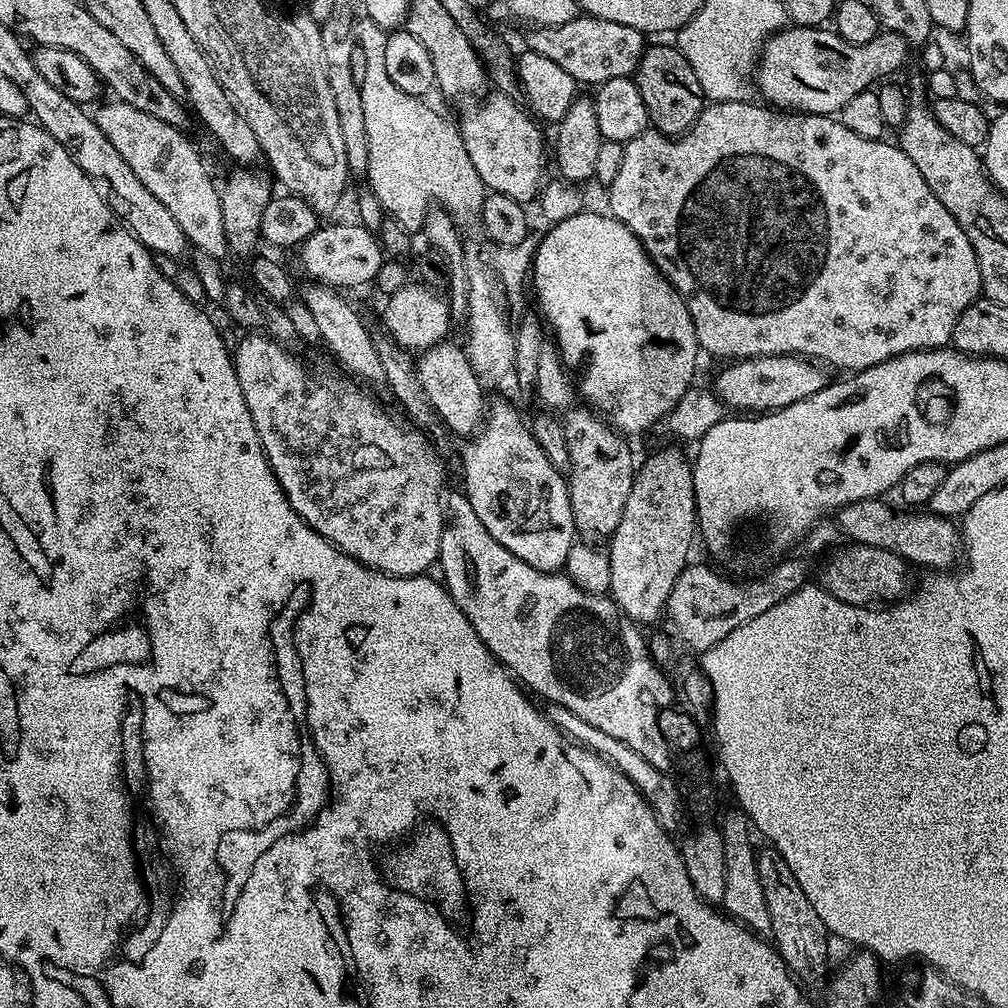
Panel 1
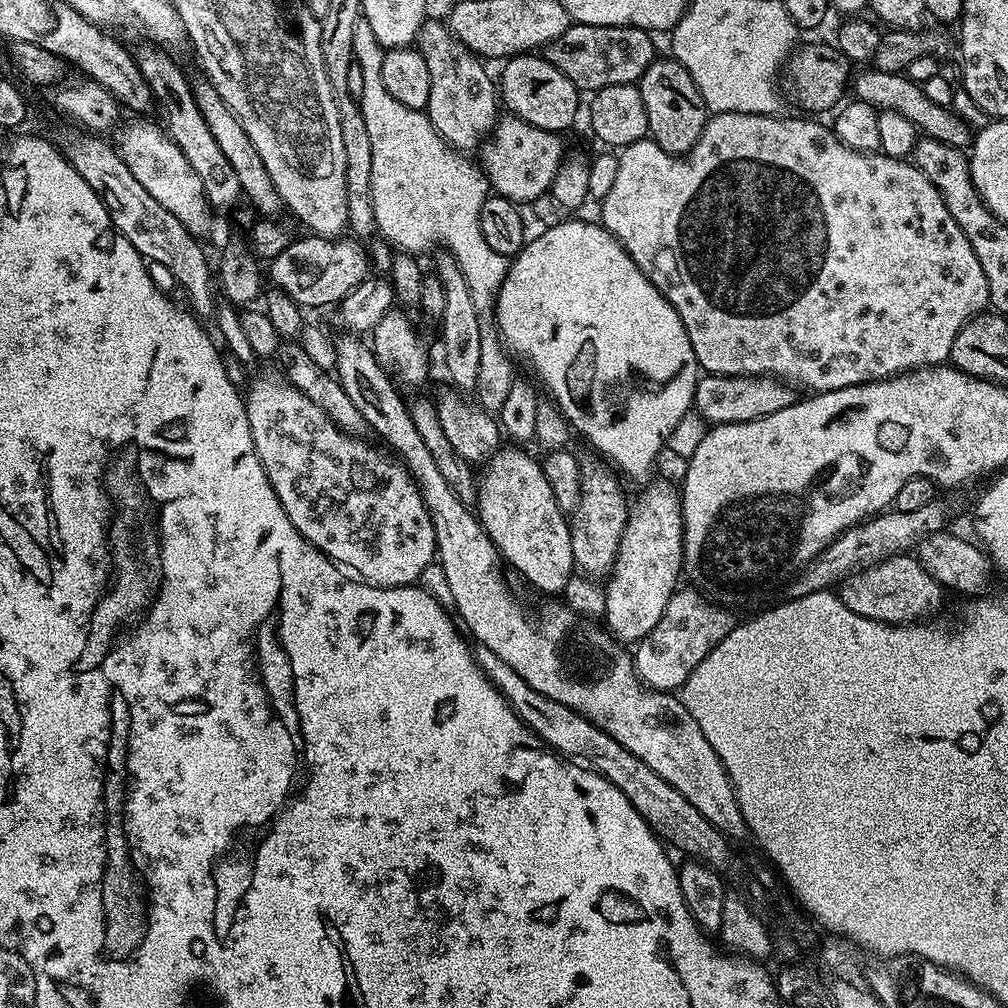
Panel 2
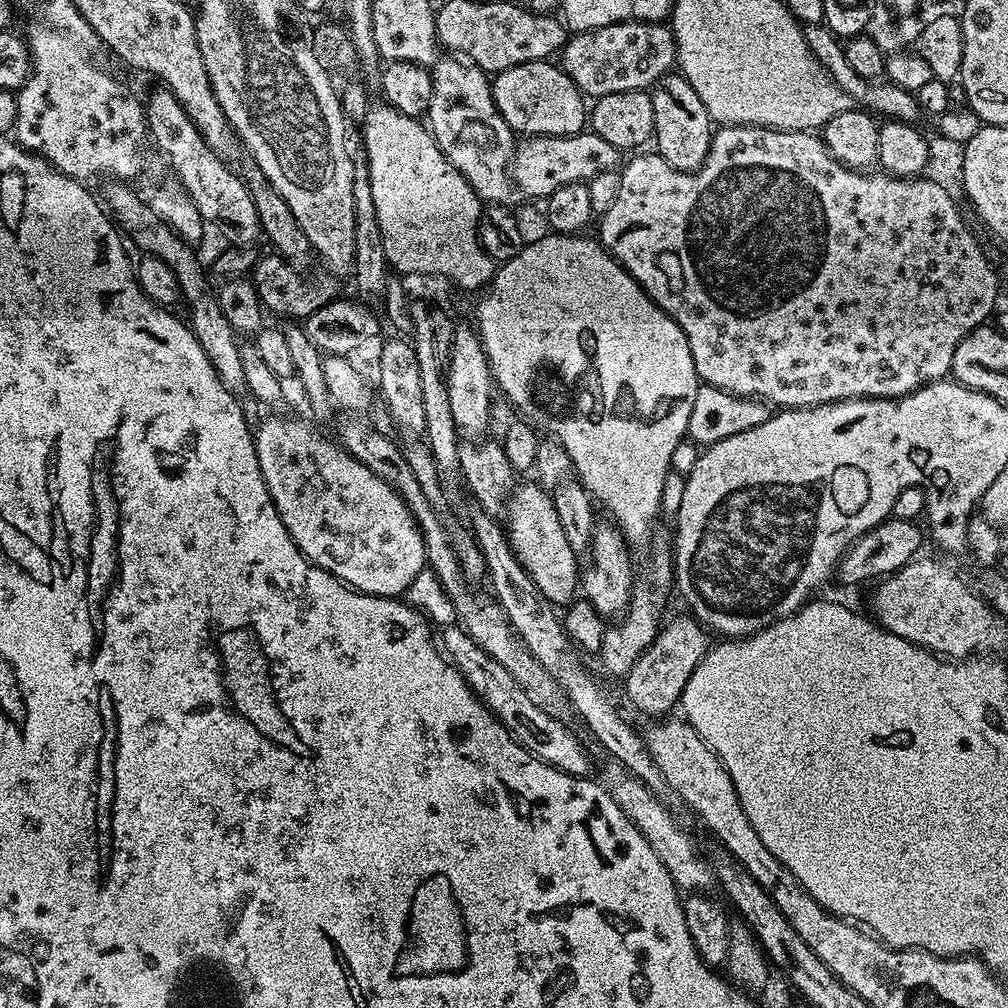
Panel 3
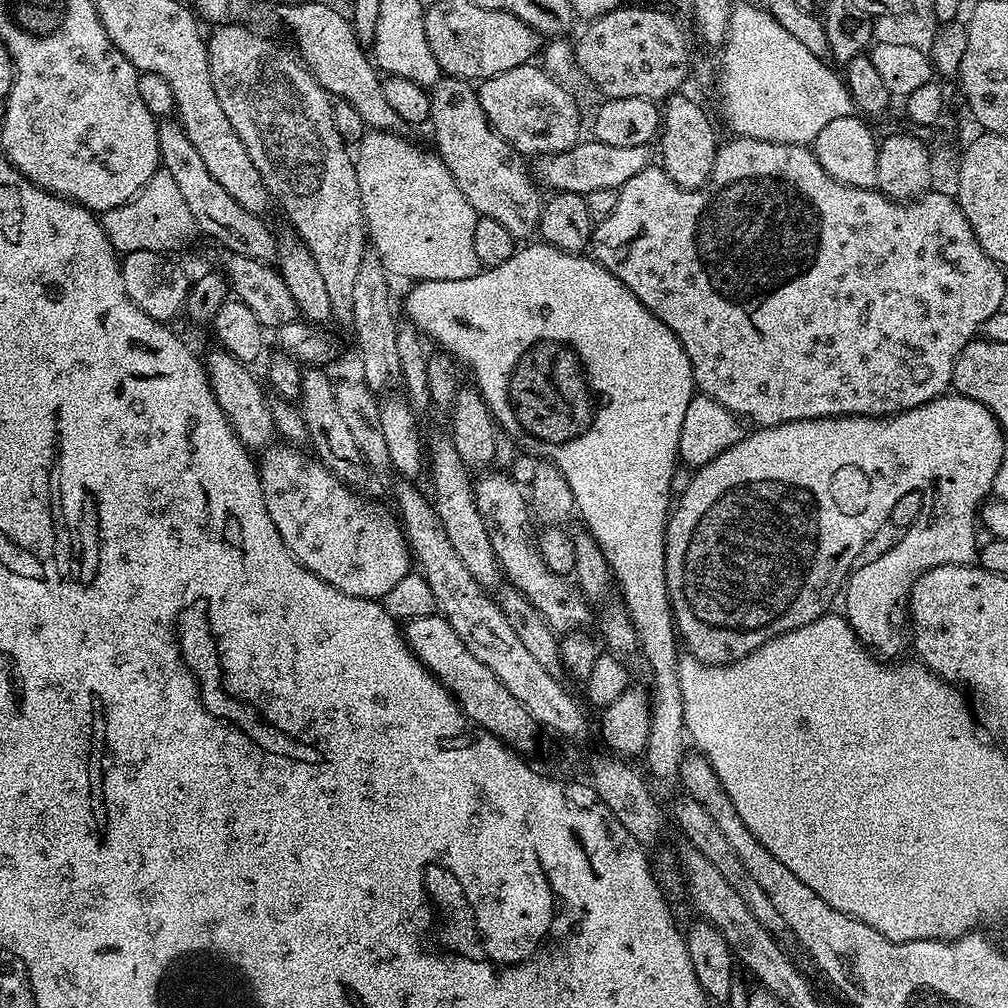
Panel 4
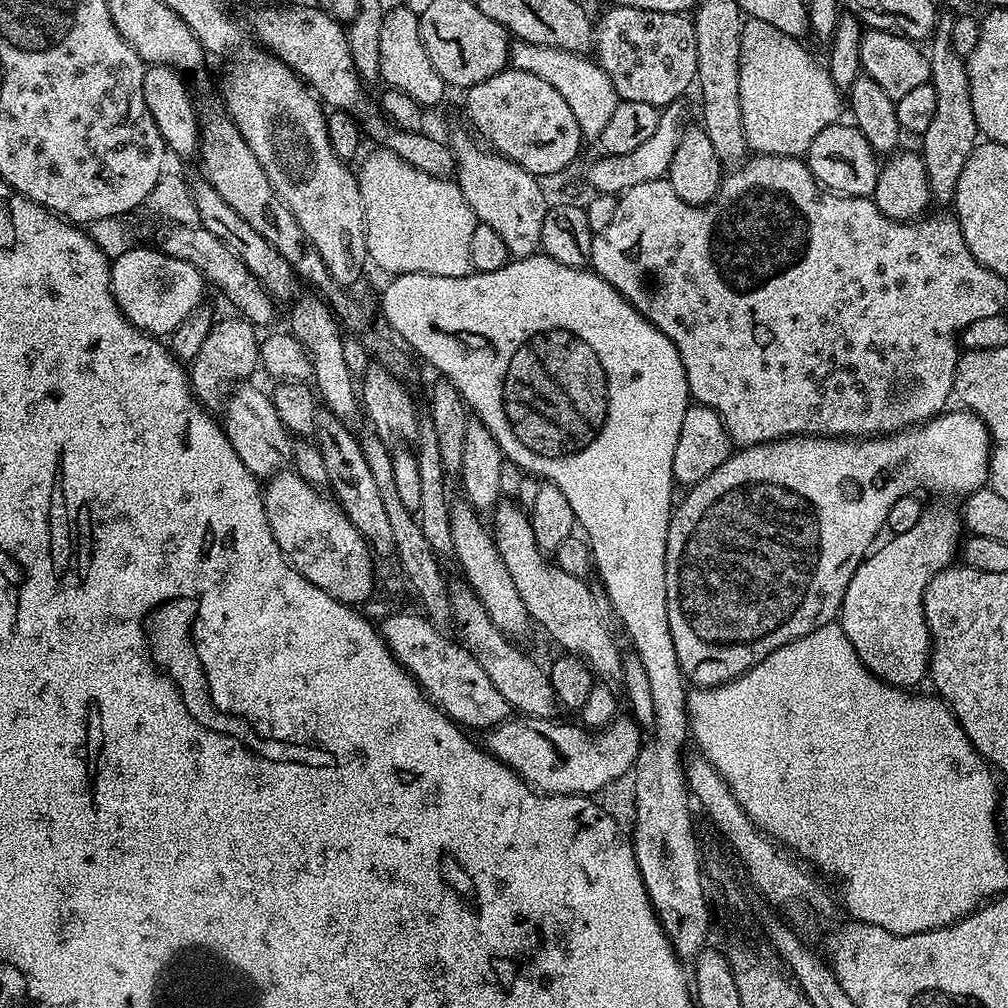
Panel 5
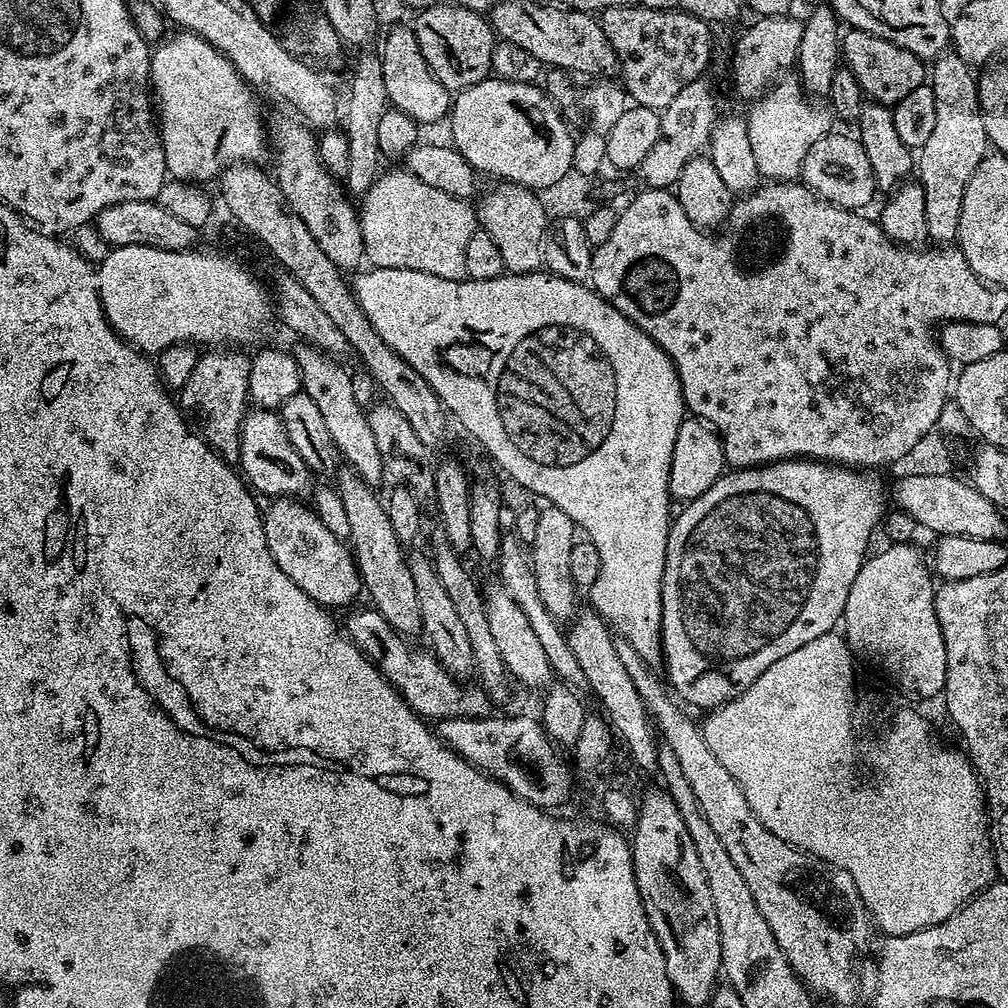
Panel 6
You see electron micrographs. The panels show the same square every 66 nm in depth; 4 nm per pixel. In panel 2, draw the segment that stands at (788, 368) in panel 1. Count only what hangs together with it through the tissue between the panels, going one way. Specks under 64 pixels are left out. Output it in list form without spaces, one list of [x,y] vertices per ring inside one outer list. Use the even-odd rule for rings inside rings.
[[[704,374],[695,383],[695,411],[712,426],[766,418],[778,410],[786,410],[786,406],[794,403],[793,389],[785,381],[771,376],[713,376]]]

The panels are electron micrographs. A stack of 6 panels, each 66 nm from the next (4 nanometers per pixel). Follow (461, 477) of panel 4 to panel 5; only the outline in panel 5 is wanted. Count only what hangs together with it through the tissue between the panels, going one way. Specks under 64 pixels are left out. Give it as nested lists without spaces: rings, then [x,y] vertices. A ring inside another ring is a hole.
[[[464,500],[453,503],[450,507],[450,532],[452,532],[453,557],[460,564],[465,583],[477,595],[487,614],[499,631],[512,640],[527,634],[532,619],[515,589],[514,580],[510,576],[506,564],[496,546],[495,537],[480,522],[479,513]]]

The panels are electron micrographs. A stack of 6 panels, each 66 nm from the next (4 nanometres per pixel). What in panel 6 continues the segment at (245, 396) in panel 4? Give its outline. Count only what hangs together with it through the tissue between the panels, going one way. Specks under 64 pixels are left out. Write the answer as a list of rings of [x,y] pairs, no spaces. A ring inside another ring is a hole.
[[[256,406],[245,411],[240,431],[238,468],[243,479],[261,497],[300,498],[303,497],[303,492],[305,491],[305,495],[310,488],[310,471],[306,462],[302,462],[298,450],[294,450],[294,442],[290,442],[290,434],[286,434],[286,426],[280,421],[279,415],[270,409]]]

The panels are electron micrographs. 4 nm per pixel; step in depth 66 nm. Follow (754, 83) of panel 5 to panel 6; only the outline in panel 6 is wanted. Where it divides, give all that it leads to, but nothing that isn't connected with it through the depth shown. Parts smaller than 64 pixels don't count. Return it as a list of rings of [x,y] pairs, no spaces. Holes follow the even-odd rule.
[[[787,79],[777,80],[749,107],[753,108],[746,112],[748,137],[750,146],[754,149],[754,162],[758,162],[761,177],[772,182],[795,181],[800,176],[800,168],[804,164],[806,154],[810,154],[810,146],[814,146],[818,138],[828,135],[830,131],[829,109],[811,104],[799,79]]]

